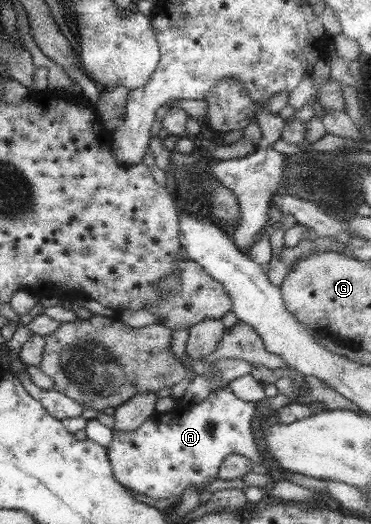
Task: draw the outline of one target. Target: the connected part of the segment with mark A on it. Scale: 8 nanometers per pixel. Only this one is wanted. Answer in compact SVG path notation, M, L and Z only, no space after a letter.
M226 385L212 391L190 409L176 408L165 413L155 413L135 431L114 431L108 453L115 479L124 488L132 488L152 498L174 498L182 495L186 488L194 488L201 493L205 486L215 482L219 468L228 455L244 455L251 462L262 464L264 457L258 451L252 433L252 418L257 411L257 403L238 398L229 385Z

